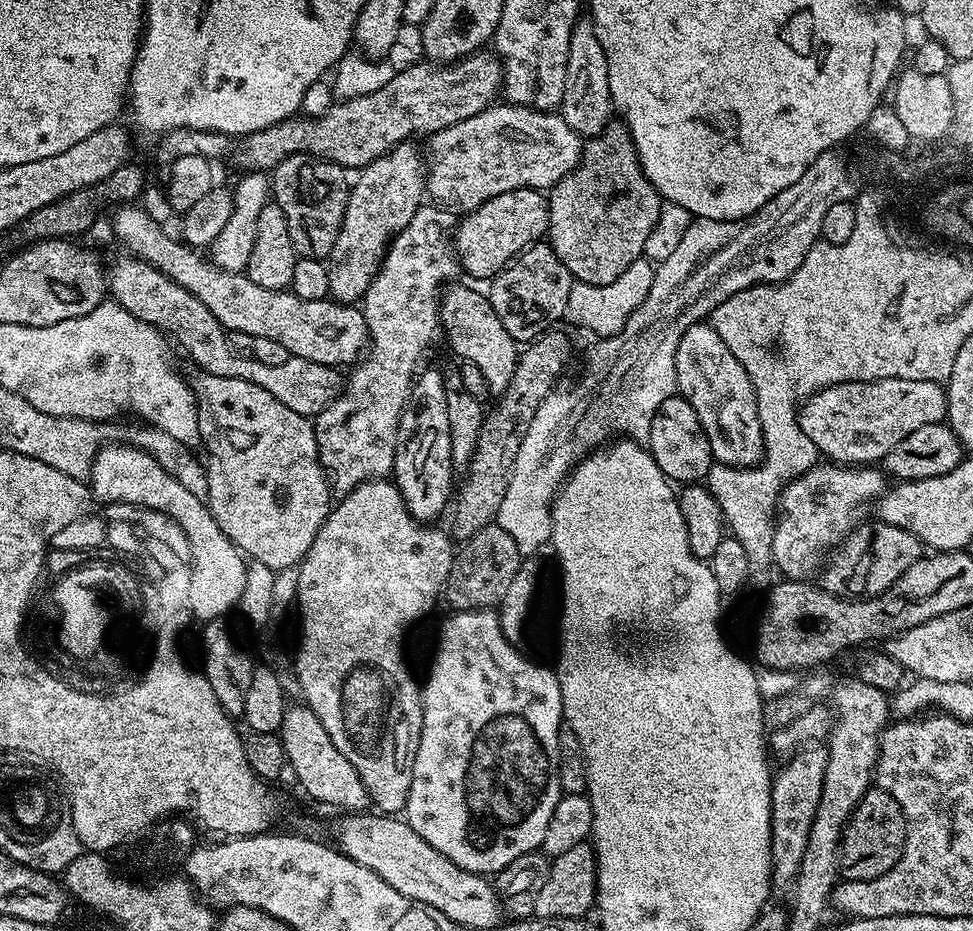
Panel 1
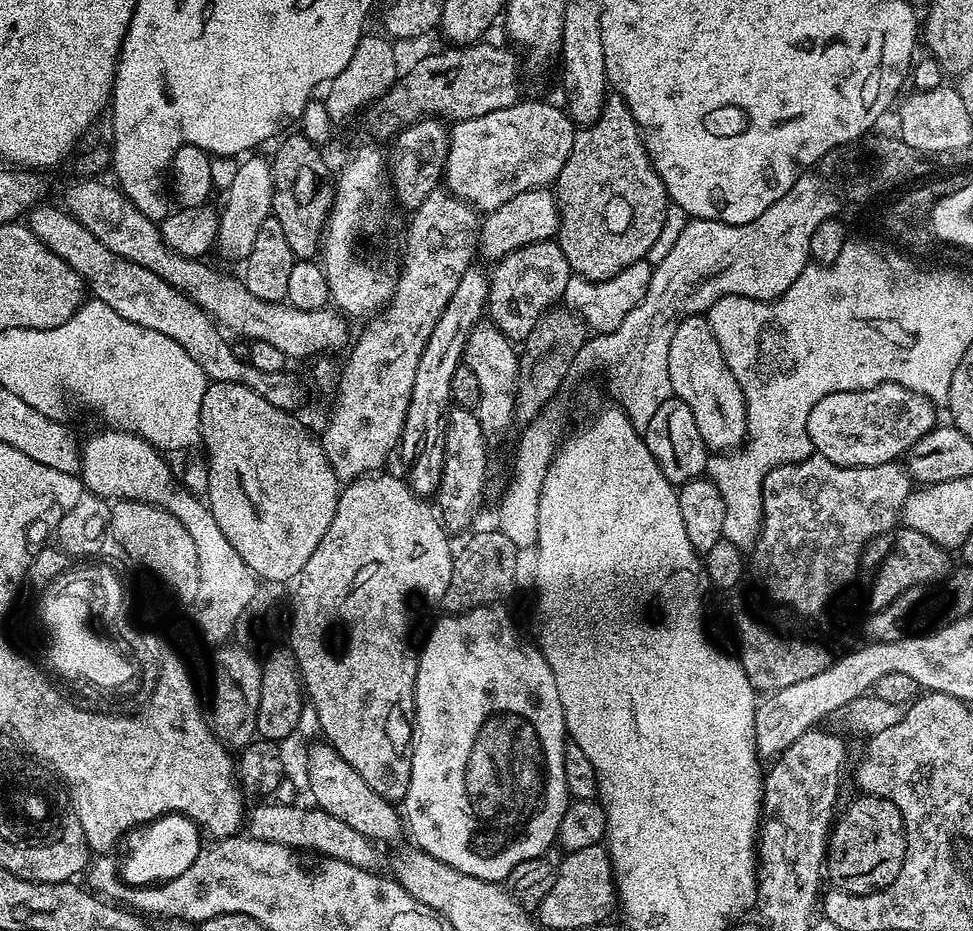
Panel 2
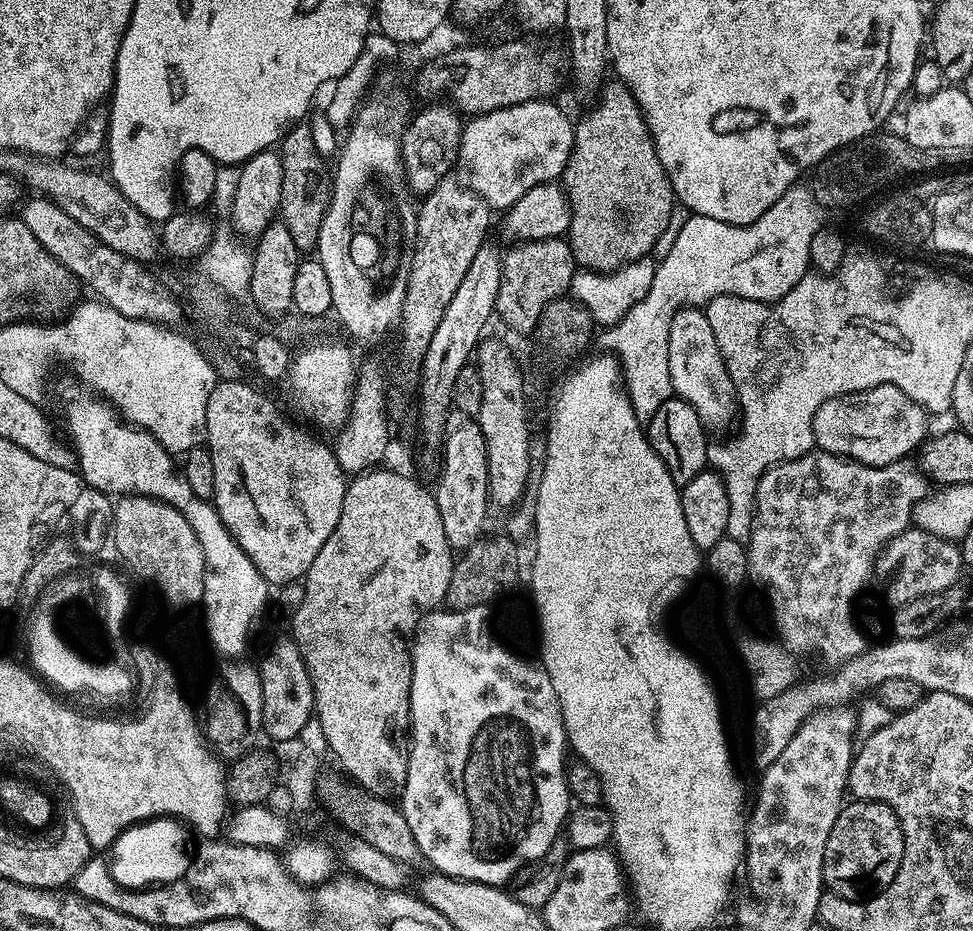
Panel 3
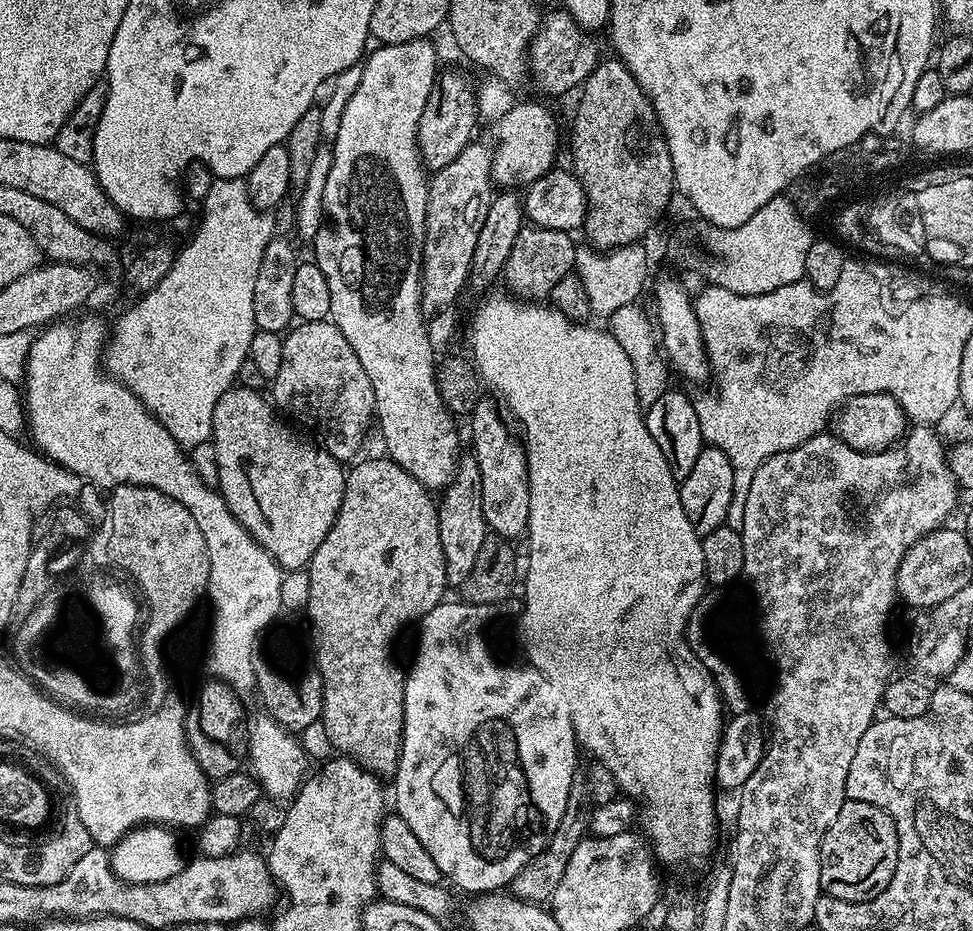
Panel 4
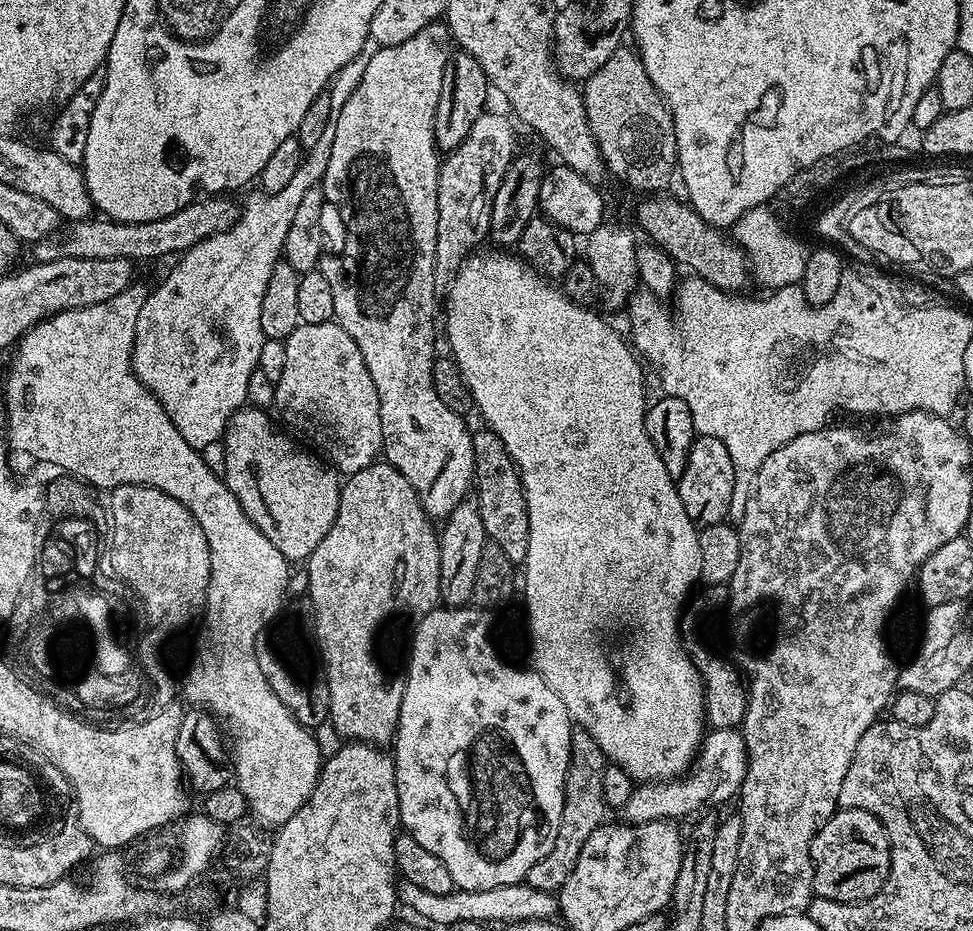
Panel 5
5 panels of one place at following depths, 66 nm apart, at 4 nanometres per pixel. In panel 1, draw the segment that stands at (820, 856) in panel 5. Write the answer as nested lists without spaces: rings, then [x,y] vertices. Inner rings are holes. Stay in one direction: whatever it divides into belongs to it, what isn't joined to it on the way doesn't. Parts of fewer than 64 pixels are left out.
[[[875,786],[870,787],[865,796],[858,802],[857,808],[853,810],[852,816],[844,827],[839,852],[839,875],[844,880],[882,878],[882,874],[890,871],[902,858],[907,829],[908,823],[902,814],[902,806],[898,806],[898,802],[894,802],[894,798],[890,798],[890,794],[886,794],[886,790]]]

